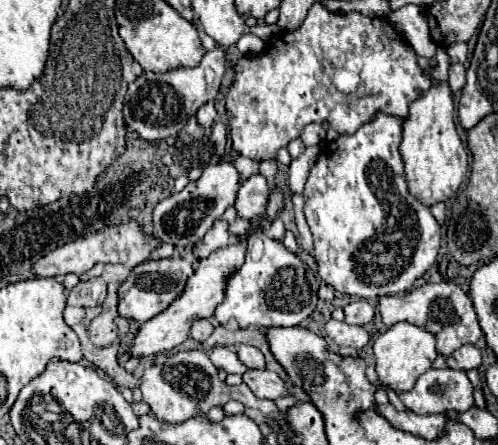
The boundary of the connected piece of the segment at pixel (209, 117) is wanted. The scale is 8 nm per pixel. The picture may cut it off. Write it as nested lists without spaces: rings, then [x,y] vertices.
[[[206,103],[198,109],[196,113],[196,119],[202,127],[212,127],[214,121],[216,121],[216,109],[214,109],[214,103]]]

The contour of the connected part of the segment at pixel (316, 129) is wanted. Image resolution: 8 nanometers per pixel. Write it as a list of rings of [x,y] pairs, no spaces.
[[[312,123],[312,125],[306,125],[306,127],[304,127],[300,139],[302,139],[302,143],[304,143],[306,147],[312,147],[312,145],[318,145],[318,143],[322,141],[322,133],[324,133],[324,127]]]

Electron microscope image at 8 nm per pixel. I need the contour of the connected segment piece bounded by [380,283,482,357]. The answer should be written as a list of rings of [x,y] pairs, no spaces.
[[[426,283],[404,295],[380,297],[380,315],[386,327],[406,321],[412,325],[420,325],[422,329],[428,329],[428,333],[436,337],[436,351],[442,357],[448,357],[454,349],[458,349],[464,343],[476,343],[482,335],[472,301],[456,283]]]

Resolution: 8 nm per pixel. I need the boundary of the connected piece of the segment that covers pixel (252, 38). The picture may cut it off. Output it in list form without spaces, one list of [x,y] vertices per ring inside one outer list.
[[[248,33],[248,35],[244,35],[244,37],[236,43],[236,47],[240,49],[240,53],[242,53],[242,55],[253,54],[256,56],[256,53],[262,53],[262,51],[264,51],[264,41],[262,41],[260,37],[256,37],[256,35]]]

